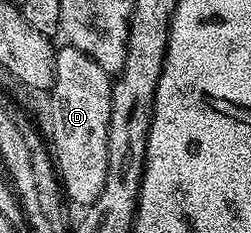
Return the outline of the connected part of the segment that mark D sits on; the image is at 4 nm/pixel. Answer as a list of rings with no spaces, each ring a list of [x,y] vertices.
[[[67,45],[61,46],[56,52],[54,73],[56,80],[50,88],[52,108],[48,111],[48,119],[52,122],[50,147],[54,152],[54,166],[63,194],[67,198],[69,195],[80,209],[87,209],[91,203],[98,201],[98,193],[102,193],[102,185],[106,185],[106,145],[110,133],[110,101],[114,79],[98,65],[98,61]]]

